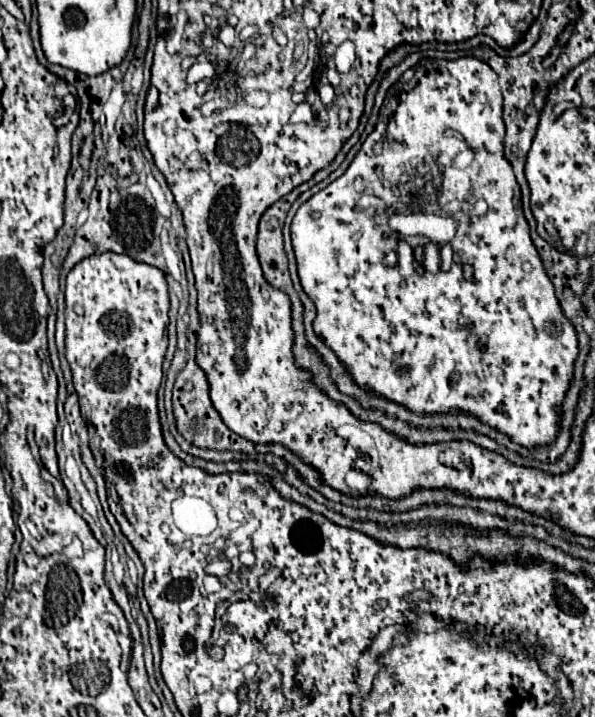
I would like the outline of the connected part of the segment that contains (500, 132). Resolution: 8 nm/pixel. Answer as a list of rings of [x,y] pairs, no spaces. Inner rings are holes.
[[[464,56],[458,60],[444,60],[442,68],[432,68],[428,70],[424,76],[420,76],[418,80],[410,82],[410,78],[414,76],[414,68],[406,70],[400,80],[394,84],[394,92],[400,92],[398,98],[398,106],[394,108],[394,112],[390,116],[380,116],[376,122],[376,128],[372,130],[372,134],[366,138],[366,142],[362,144],[360,152],[356,154],[356,158],[352,160],[352,164],[348,166],[348,170],[334,180],[332,184],[328,184],[324,190],[316,192],[308,202],[304,202],[290,226],[292,232],[292,248],[294,248],[294,256],[296,256],[296,264],[298,264],[298,276],[300,276],[300,284],[304,288],[304,292],[310,296],[310,300],[314,302],[316,308],[316,318],[312,322],[312,328],[316,332],[316,336],[320,336],[326,346],[338,356],[338,360],[342,362],[342,366],[346,368],[348,376],[352,378],[352,382],[370,392],[372,396],[382,396],[386,400],[392,400],[412,412],[422,412],[422,414],[450,414],[450,412],[466,412],[470,416],[476,416],[478,420],[482,420],[484,424],[488,424],[490,428],[506,434],[514,444],[524,446],[524,448],[536,448],[536,446],[550,446],[558,432],[560,432],[560,418],[562,418],[562,402],[568,394],[568,388],[574,380],[574,362],[578,358],[578,334],[574,324],[564,316],[562,306],[554,294],[554,286],[550,282],[546,268],[538,256],[538,250],[530,238],[530,226],[528,220],[524,218],[522,212],[522,194],[520,194],[520,186],[516,182],[514,170],[510,166],[510,162],[504,156],[504,134],[506,134],[506,126],[504,126],[504,116],[502,116],[502,94],[500,94],[500,86],[498,86],[498,78],[496,72],[480,58],[474,56]],[[400,84],[408,84],[408,90],[402,90]],[[450,128],[456,130],[458,134],[462,134],[462,140],[458,138],[448,138],[442,136],[442,132]],[[472,146],[476,148],[476,158],[472,160],[472,164],[464,170],[454,170],[452,168],[452,160],[454,156],[466,148]],[[364,192],[372,192],[376,196],[382,196],[386,200],[386,204],[394,204],[394,202],[404,202],[408,206],[416,206],[416,204],[426,204],[430,202],[430,198],[438,204],[444,206],[454,198],[484,198],[488,202],[488,212],[484,216],[476,216],[476,218],[466,218],[466,222],[460,224],[458,234],[452,238],[452,246],[454,246],[454,264],[448,272],[424,272],[422,276],[414,274],[414,280],[402,278],[400,272],[396,268],[386,268],[382,264],[382,254],[386,250],[397,250],[398,244],[405,239],[415,249],[418,246],[424,246],[430,239],[422,236],[404,237],[398,232],[391,229],[388,224],[387,215],[383,216],[383,220],[379,220],[375,216],[376,209],[369,207],[366,210],[356,210],[356,204],[360,200],[360,196]],[[462,264],[470,264],[474,268],[474,276],[470,280],[464,278],[462,272]]]

